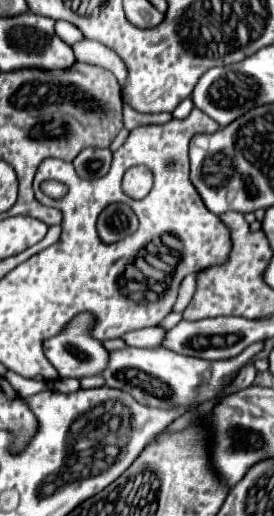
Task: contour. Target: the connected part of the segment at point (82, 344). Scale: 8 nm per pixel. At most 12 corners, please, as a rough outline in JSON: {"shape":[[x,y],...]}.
{"shape":[[93,317],[45,341],[59,377],[99,375],[109,353],[91,337]]}

